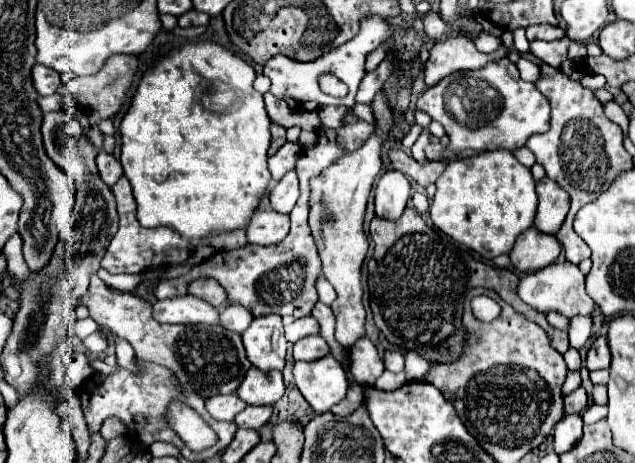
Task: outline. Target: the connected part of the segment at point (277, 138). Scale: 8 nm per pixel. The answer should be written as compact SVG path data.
M272 123L270 133L272 133L272 145L268 149L268 155L274 155L286 143L286 129L280 127L280 125L276 125L276 123Z

